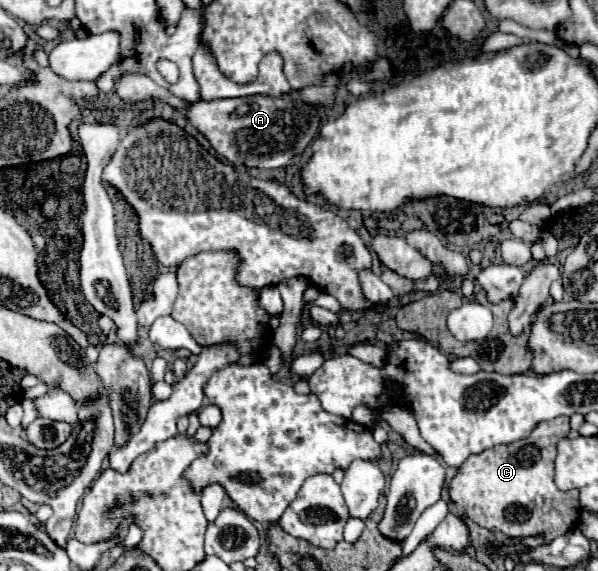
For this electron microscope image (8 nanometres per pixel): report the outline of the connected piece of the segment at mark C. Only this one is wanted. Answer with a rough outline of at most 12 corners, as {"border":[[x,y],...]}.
{"border":[[569,418],[469,456],[449,498],[509,538],[563,536],[579,492],[553,482]]}

